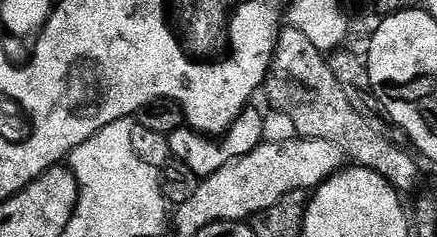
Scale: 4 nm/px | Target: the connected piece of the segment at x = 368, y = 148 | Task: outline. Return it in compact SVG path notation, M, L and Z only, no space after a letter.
M293 27L283 28L279 32L278 46L274 48L274 58L264 82L265 93L273 108L288 115L288 119L292 119L299 138L324 139L324 143L336 143L336 147L340 147L349 160L350 157L354 160L351 162L355 166L376 171L376 175L388 179L390 186L398 190L399 194L407 195L406 193L412 192L417 187L417 163L405 153L407 151L405 148L393 145L391 141L384 139L384 135L380 135L380 131L375 131L352 107L352 103L348 103L348 98L344 96L340 83L336 83L336 75L332 75L327 54L312 47L312 42L305 37L303 32Z

